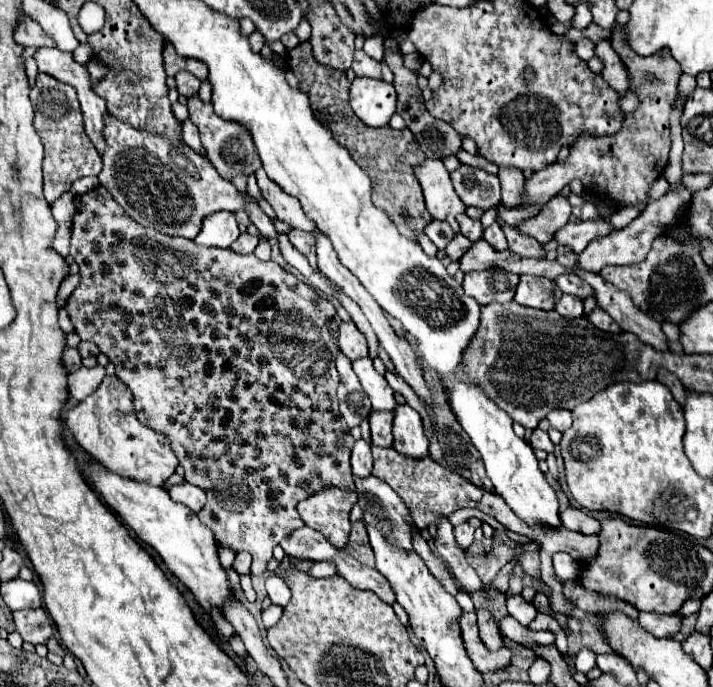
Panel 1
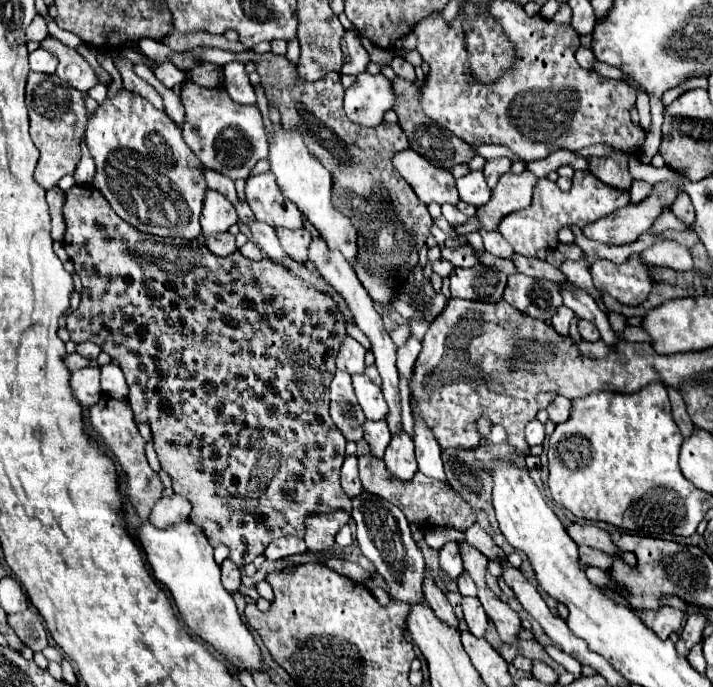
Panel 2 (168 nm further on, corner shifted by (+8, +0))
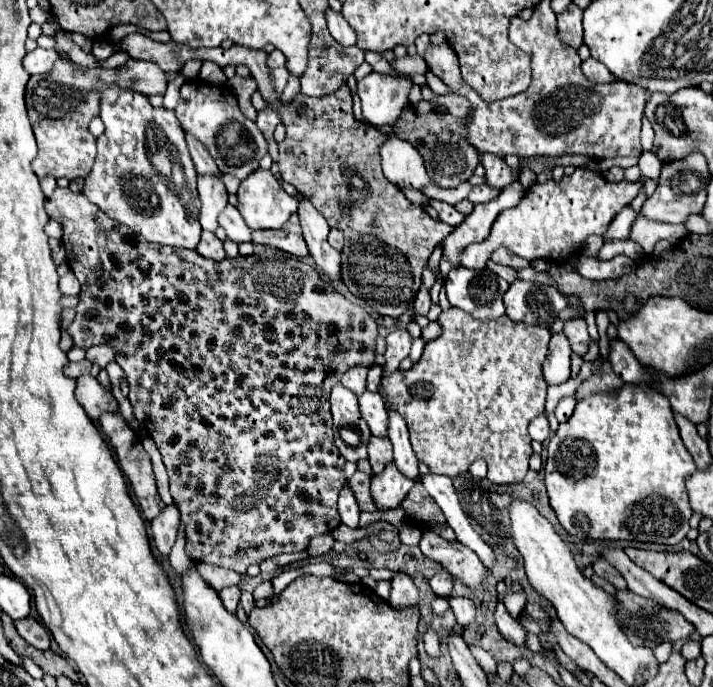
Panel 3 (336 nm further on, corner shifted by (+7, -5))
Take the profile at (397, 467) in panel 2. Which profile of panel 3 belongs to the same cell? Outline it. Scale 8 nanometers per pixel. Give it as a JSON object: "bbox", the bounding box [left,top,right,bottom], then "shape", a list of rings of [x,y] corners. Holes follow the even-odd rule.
{"bbox":[371,463,413,509],"shape":[[[391,463],[385,467],[381,475],[371,479],[371,497],[377,509],[395,509],[405,499],[409,489],[413,487],[413,479],[403,477],[397,467]]]}

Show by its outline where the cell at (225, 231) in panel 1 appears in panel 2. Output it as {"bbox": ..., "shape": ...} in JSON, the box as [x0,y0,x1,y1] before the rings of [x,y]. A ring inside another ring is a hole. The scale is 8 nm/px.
{"bbox":[200,190,238,236],"shape":[[[208,190],[206,200],[204,200],[204,208],[202,208],[202,216],[200,216],[204,236],[228,232],[228,228],[234,222],[238,222],[234,206],[222,194]]]}

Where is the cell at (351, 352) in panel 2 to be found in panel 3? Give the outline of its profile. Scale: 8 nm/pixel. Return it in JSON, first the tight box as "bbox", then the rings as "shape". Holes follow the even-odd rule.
{"bbox":[341,367,367,397],"shape":[[[353,367],[347,373],[343,373],[341,385],[359,397],[365,391],[365,379],[367,379],[367,367]]]}

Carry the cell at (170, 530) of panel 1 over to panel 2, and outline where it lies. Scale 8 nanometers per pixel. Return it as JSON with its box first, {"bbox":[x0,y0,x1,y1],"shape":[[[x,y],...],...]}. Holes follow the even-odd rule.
{"bbox":[136,518,262,670],"shape":[[[146,518],[140,520],[136,538],[146,552],[156,580],[172,592],[186,626],[192,628],[192,632],[196,632],[202,640],[210,642],[238,670],[262,670],[260,648],[256,646],[246,624],[242,624],[232,594],[220,582],[220,566],[214,560],[214,548],[210,546],[204,532],[188,520],[170,528],[156,528],[150,526],[150,520]]]}

